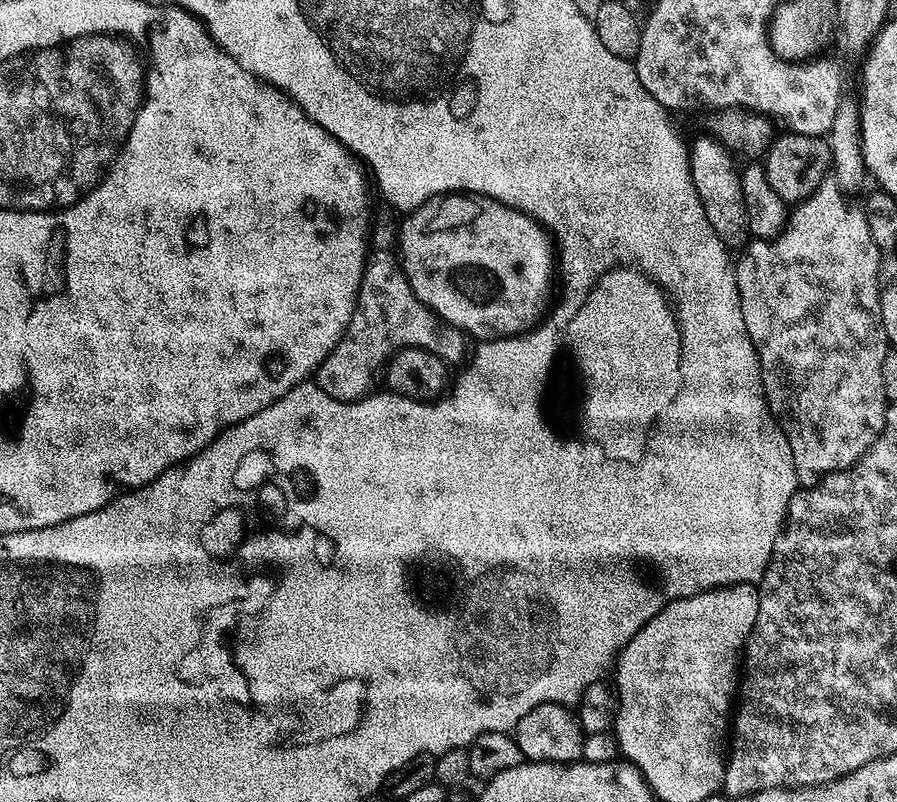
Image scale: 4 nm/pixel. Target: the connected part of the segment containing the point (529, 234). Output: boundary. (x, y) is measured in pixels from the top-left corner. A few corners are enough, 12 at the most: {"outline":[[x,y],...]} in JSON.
{"outline":[[489,196],[398,224],[410,290],[477,341],[549,307],[554,244]]}

